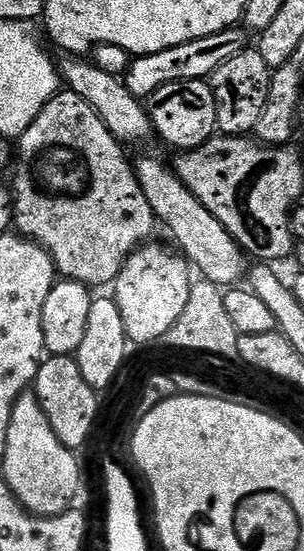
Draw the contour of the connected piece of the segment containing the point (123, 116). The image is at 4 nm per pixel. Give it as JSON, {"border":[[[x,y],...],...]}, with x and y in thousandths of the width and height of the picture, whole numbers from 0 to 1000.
{"border":[[[220,102],[204,109],[211,113],[197,111],[188,125],[217,162],[266,174],[266,181],[280,181],[280,189],[293,189],[293,196],[306,196],[306,203],[319,203],[319,211],[332,211],[345,232],[359,232],[365,245],[395,261],[470,258],[484,249],[500,249],[503,230],[480,191],[421,167],[405,142],[359,138],[359,131],[332,131],[332,123],[319,123],[309,111],[276,109],[260,102]]]}

